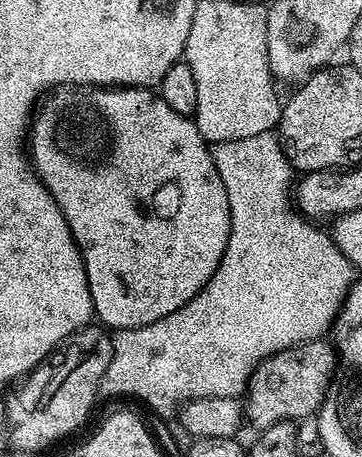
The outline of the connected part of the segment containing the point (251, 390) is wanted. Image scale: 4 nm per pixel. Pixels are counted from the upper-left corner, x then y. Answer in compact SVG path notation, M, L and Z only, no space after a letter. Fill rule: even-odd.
M324 339L307 341L305 345L295 345L270 355L252 372L247 390L243 394L242 406L247 424L249 426L252 424L256 431L263 431L283 421L299 422L301 419L311 418L319 410L320 404L328 394L328 387L332 384L337 368L338 354L335 348Z

